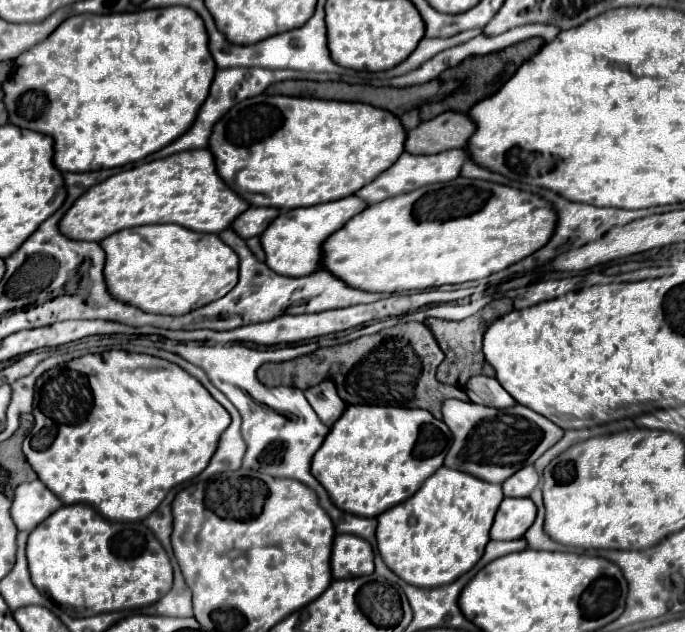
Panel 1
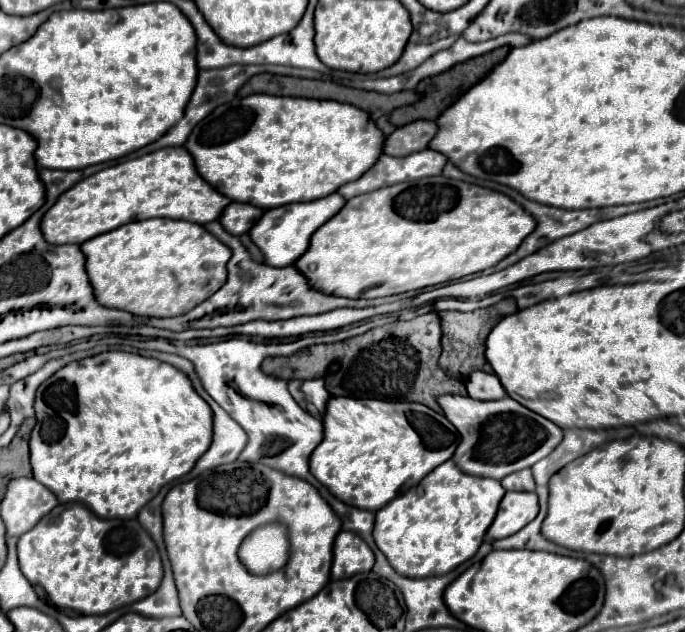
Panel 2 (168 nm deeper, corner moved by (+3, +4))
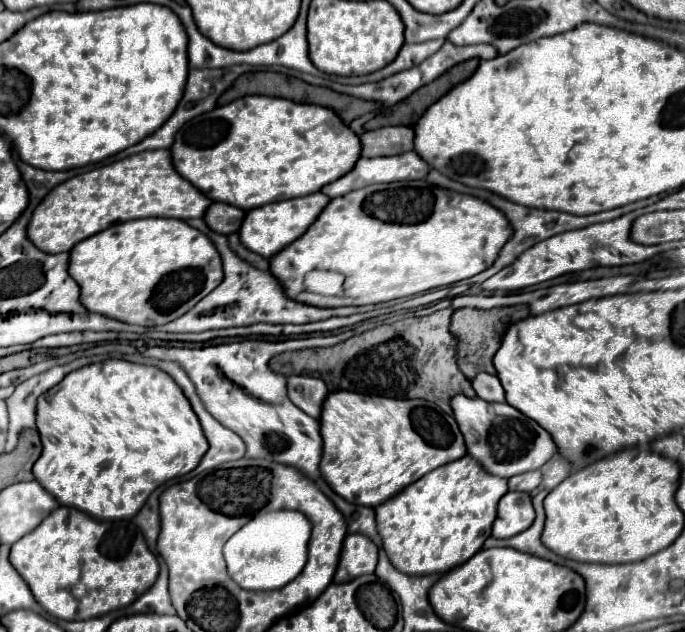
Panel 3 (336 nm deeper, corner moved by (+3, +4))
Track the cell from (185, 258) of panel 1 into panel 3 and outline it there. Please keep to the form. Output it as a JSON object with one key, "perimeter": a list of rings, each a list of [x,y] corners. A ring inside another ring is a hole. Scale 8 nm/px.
{"perimeter":[[[139,219],[111,225],[71,249],[69,275],[79,283],[81,303],[89,311],[133,325],[165,325],[185,315],[223,281],[221,255],[211,239],[181,219]]]}

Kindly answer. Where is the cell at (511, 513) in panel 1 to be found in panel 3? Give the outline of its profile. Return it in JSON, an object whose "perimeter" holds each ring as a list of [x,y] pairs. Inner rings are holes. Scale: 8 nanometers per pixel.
{"perimeter":[[[505,493],[499,501],[497,519],[493,523],[493,537],[507,539],[527,529],[535,519],[535,509],[529,493]]]}

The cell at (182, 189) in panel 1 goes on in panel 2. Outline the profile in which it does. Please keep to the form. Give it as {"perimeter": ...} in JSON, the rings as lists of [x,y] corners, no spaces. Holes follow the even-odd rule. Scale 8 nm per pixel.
{"perimeter":[[[165,147],[103,169],[75,183],[69,191],[61,193],[55,205],[43,215],[41,231],[51,245],[81,245],[99,233],[117,229],[119,225],[153,217],[185,219],[205,225],[217,221],[229,203],[227,197],[199,177],[187,149]]]}

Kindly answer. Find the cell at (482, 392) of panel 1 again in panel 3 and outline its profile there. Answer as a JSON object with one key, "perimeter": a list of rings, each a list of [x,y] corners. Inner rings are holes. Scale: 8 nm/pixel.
{"perimeter":[[[479,373],[473,379],[473,389],[475,389],[477,397],[481,397],[485,401],[505,401],[505,391],[503,391],[497,375]]]}

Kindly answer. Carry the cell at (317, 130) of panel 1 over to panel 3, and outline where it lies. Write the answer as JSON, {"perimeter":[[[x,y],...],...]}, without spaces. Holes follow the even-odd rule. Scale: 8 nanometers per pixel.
{"perimeter":[[[247,95],[185,123],[175,135],[171,155],[179,175],[191,181],[211,201],[229,203],[249,211],[267,203],[317,193],[349,173],[359,161],[359,135],[329,107],[295,103],[279,97]]]}

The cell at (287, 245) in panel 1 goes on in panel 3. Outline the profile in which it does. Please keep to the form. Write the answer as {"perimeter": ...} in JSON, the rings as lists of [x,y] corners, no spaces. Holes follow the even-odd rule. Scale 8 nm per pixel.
{"perimeter":[[[319,191],[315,195],[311,193],[311,195],[305,195],[305,197],[297,197],[297,199],[279,201],[279,203],[271,203],[271,205],[265,205],[265,207],[251,209],[251,211],[245,213],[243,225],[239,229],[239,239],[249,251],[253,251],[253,253],[257,253],[265,259],[271,259],[273,255],[283,251],[289,243],[297,241],[307,231],[307,227],[311,227],[315,223],[317,215],[327,207],[329,201],[331,199]]]}

